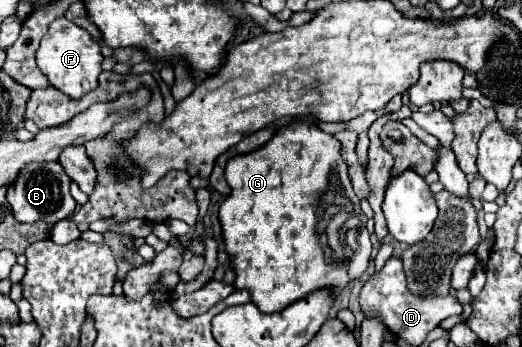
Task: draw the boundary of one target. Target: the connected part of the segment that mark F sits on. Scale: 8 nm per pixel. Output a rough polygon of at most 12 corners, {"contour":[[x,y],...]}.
{"contour":[[55,19],[37,65],[73,99],[97,89],[101,45],[83,27]]}

